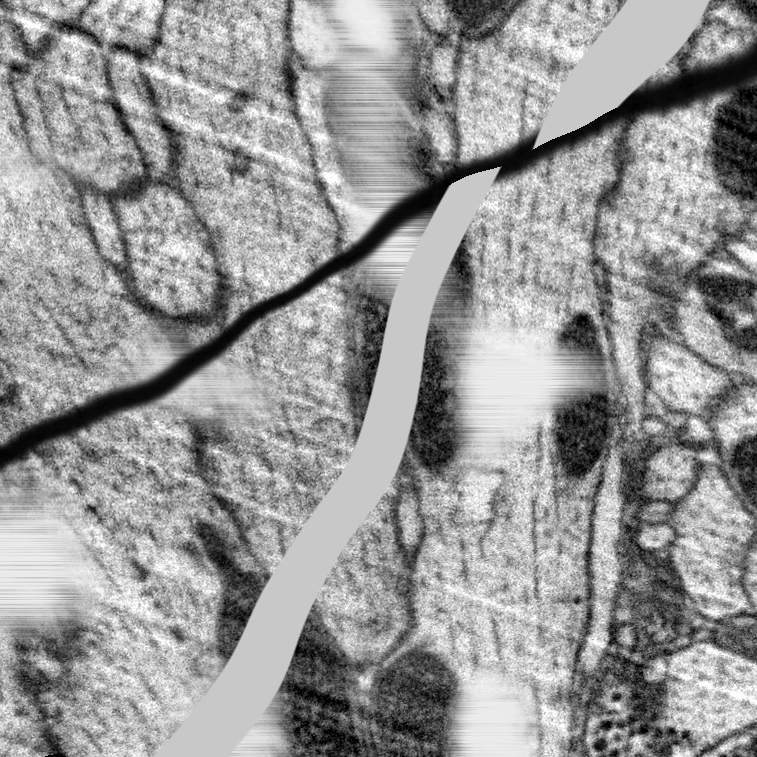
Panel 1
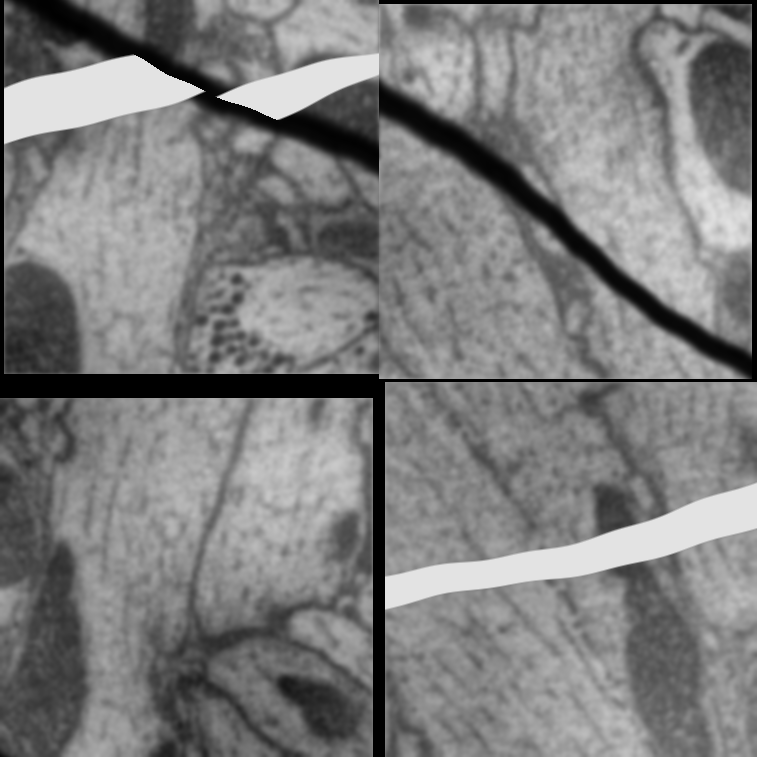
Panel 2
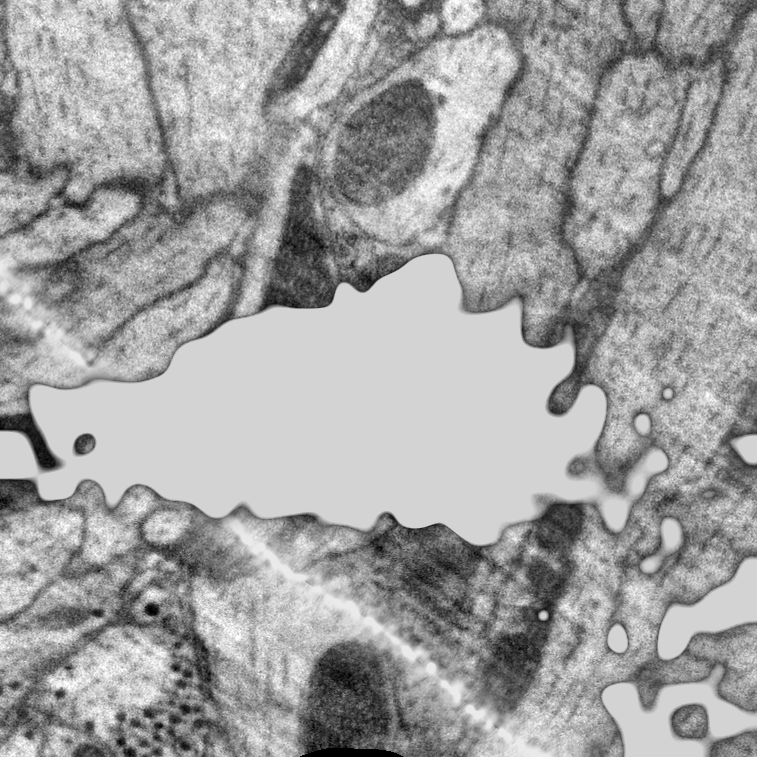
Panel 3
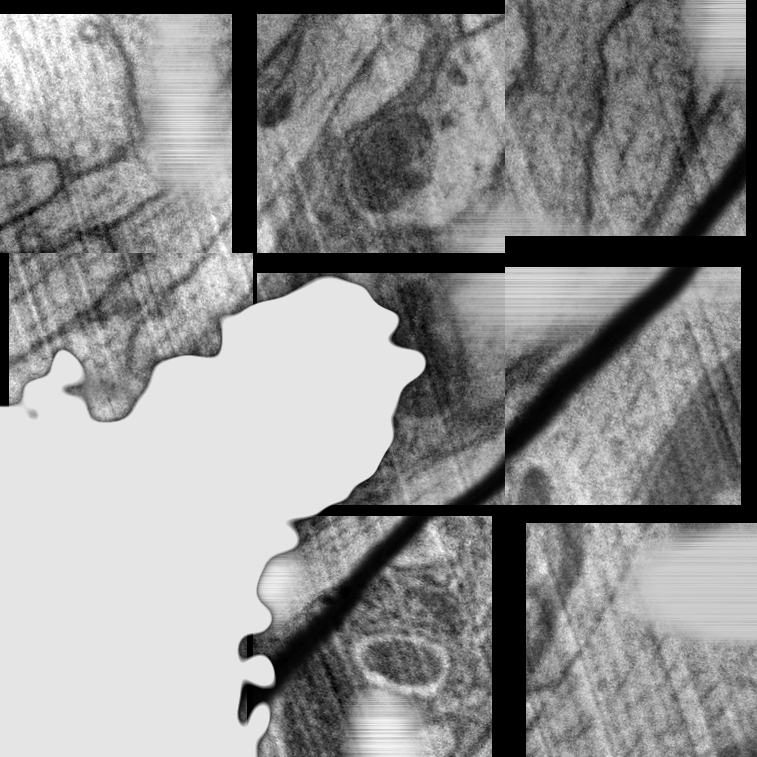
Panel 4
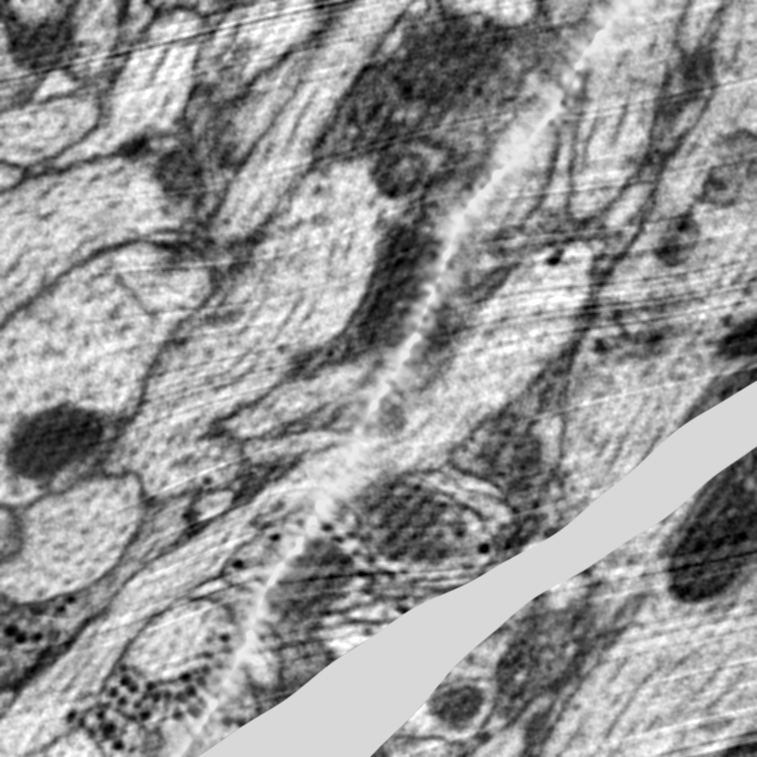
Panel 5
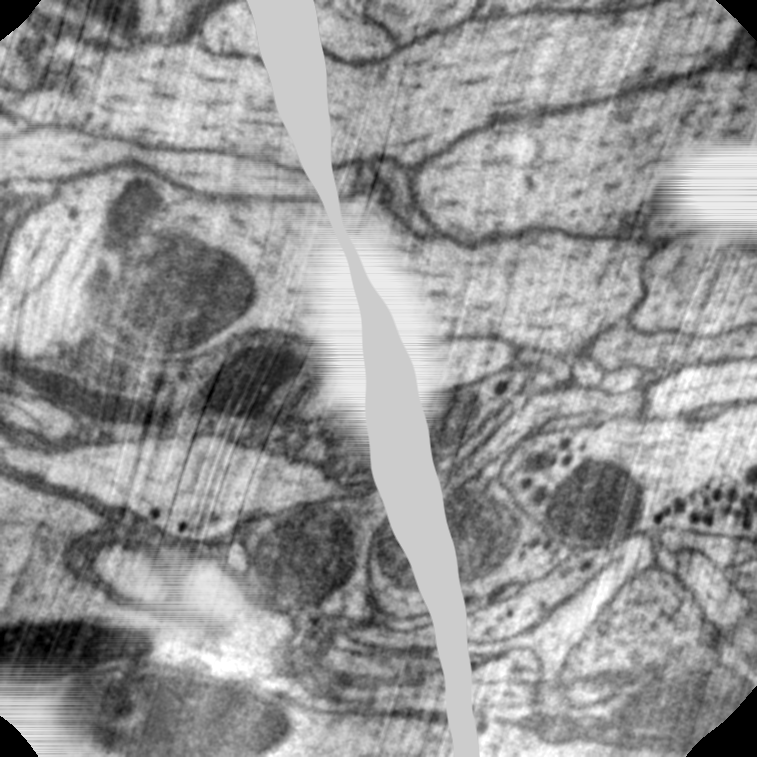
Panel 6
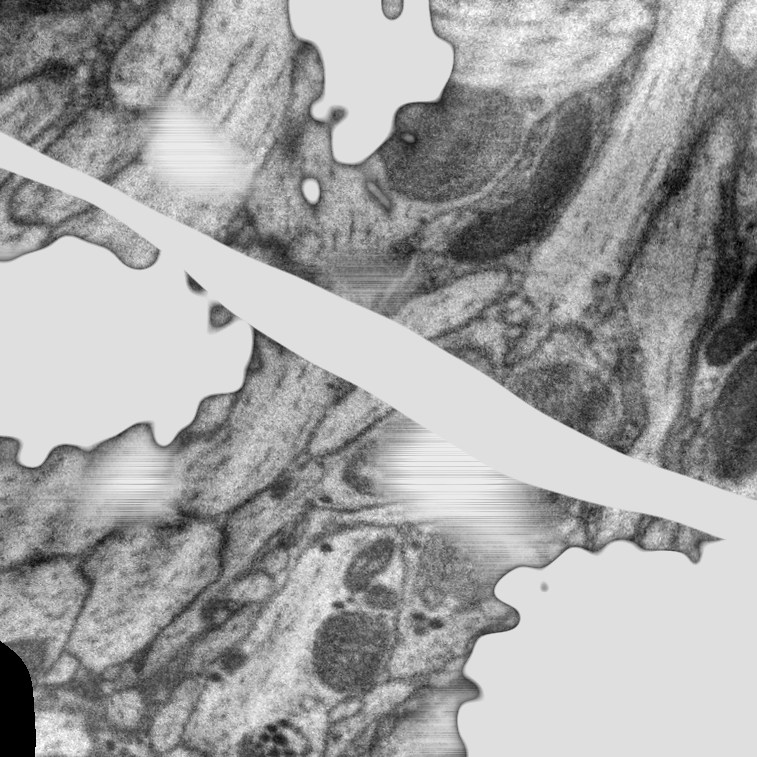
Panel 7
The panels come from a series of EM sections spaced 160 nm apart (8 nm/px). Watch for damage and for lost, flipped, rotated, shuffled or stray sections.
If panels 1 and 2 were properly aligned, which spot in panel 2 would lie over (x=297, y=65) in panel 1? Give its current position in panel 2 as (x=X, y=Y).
(x=675, y=44)

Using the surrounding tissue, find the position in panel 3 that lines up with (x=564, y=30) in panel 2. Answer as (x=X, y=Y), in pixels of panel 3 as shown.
(x=561, y=34)

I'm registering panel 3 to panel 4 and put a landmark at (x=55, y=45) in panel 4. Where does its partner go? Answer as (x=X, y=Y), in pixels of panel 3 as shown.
(x=81, y=35)

